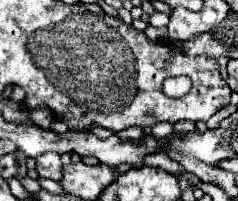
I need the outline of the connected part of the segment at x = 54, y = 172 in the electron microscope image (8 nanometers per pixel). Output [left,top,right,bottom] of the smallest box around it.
[37,153,61,181]

